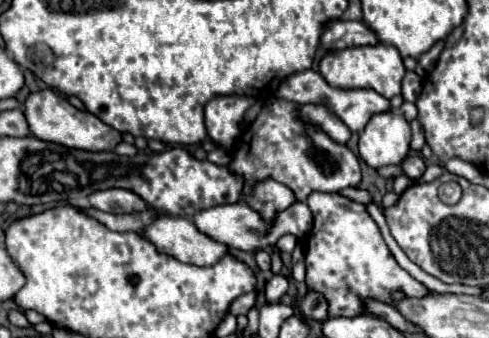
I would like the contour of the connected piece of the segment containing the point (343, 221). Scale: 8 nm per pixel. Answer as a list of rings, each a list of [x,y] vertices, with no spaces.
[[[319,191],[309,195],[307,205],[313,213],[313,231],[311,231],[311,237],[307,241],[307,251],[305,251],[305,267],[307,267],[305,285],[307,285],[307,291],[317,291],[327,299],[329,319],[337,319],[337,317],[353,319],[353,317],[369,313],[367,311],[367,299],[395,305],[395,301],[391,297],[395,291],[401,291],[405,297],[419,297],[419,299],[427,297],[431,293],[423,283],[419,283],[403,267],[399,267],[399,263],[391,255],[377,223],[371,219],[365,205],[355,203],[355,201],[351,201],[339,193],[319,193]]]

